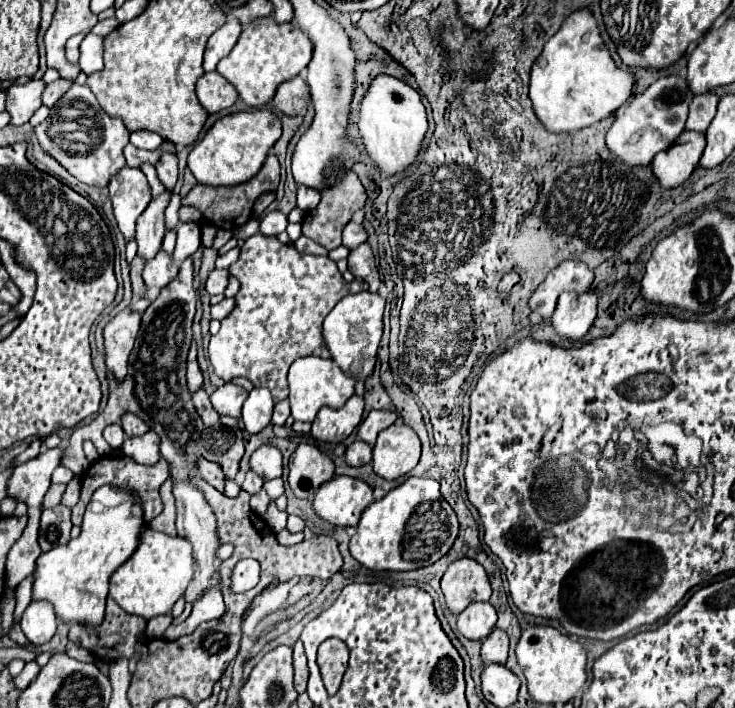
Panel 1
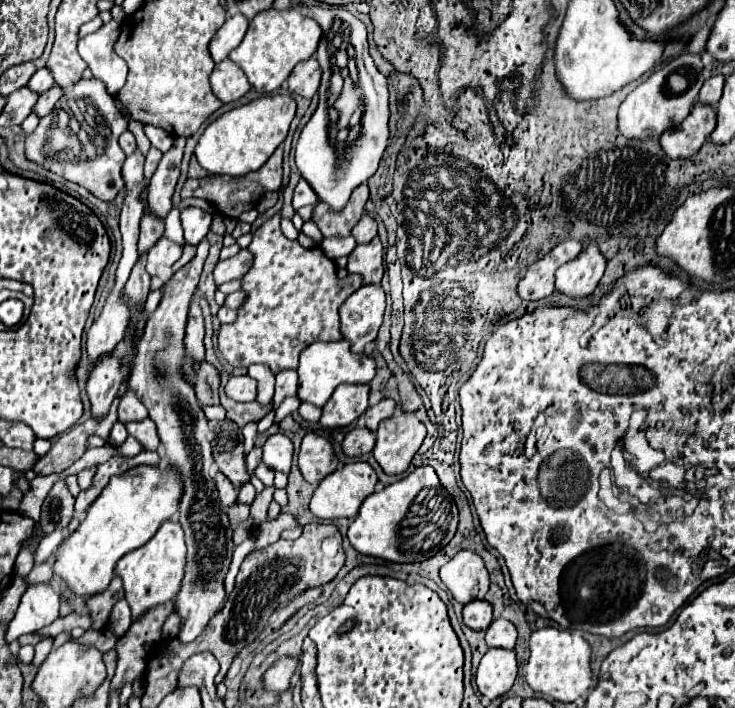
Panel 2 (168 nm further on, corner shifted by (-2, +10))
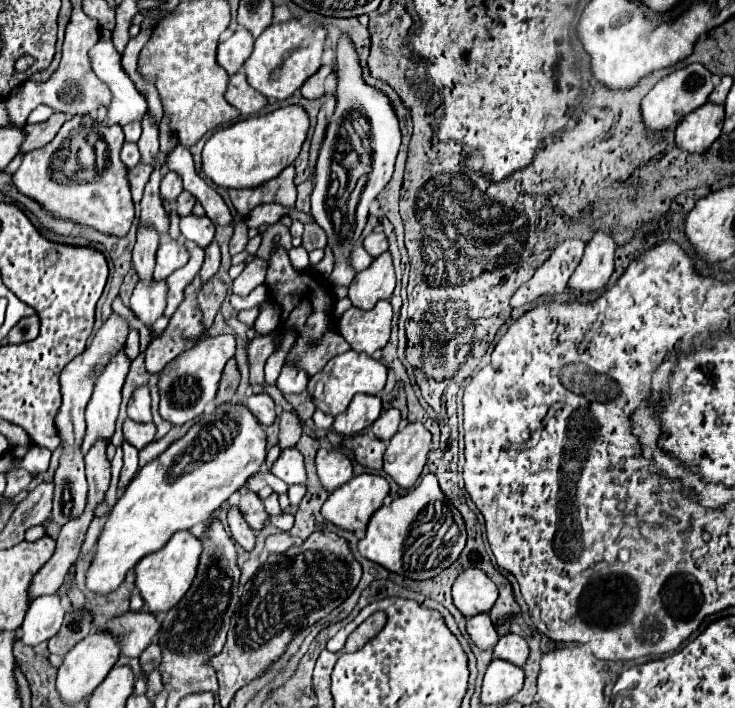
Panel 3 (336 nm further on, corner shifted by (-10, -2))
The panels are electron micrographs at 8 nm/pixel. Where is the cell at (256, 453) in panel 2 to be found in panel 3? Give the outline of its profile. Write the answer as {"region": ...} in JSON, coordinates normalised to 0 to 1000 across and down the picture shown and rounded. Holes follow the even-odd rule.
{"region":[[[284,571],[273,593],[184,669],[154,715],[132,763],[132,782],[118,808],[118,831],[132,839],[154,836],[195,785],[219,777],[238,751],[282,734],[339,672],[355,664],[361,641],[358,602],[333,571]]]}

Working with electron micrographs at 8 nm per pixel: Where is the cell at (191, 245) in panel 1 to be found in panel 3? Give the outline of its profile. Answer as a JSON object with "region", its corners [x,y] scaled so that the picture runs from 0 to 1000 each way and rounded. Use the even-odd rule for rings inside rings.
{"region":[[[252,305],[246,308],[246,331],[252,339],[263,339],[268,347],[279,350],[293,333],[293,316],[282,305]]]}

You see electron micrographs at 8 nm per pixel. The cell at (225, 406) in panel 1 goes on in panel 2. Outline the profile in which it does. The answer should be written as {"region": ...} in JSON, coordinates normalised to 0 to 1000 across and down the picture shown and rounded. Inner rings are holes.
{"region":[[[314,531],[306,545],[306,556],[320,568],[341,568],[350,556],[350,540],[339,531]]]}

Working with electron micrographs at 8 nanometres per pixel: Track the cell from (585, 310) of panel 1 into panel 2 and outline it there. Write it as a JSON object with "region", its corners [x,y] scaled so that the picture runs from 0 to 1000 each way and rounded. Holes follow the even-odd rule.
{"region":[[[801,345],[777,373],[758,381],[758,412],[777,424],[793,424],[807,415],[823,381],[823,364],[810,345]]]}

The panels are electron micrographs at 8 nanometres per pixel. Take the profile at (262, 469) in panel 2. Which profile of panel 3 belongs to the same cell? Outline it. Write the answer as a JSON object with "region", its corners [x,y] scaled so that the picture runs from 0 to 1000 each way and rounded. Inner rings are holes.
{"region":[[[388,514],[382,523],[382,531],[377,534],[377,548],[385,556],[407,556],[418,548],[418,525],[412,520],[401,520],[401,514]]]}

